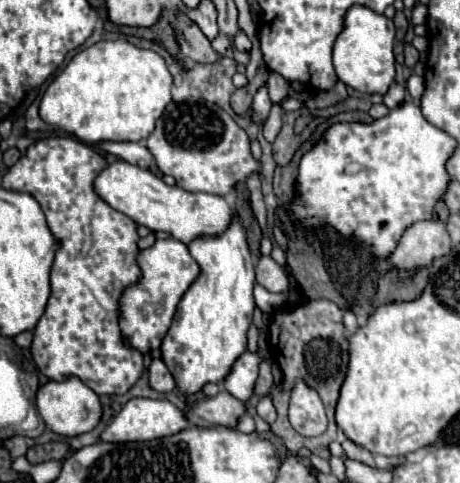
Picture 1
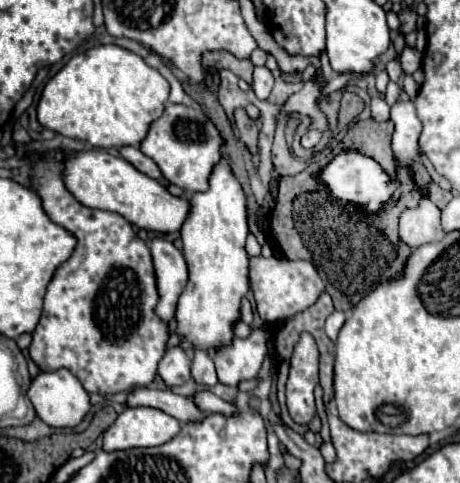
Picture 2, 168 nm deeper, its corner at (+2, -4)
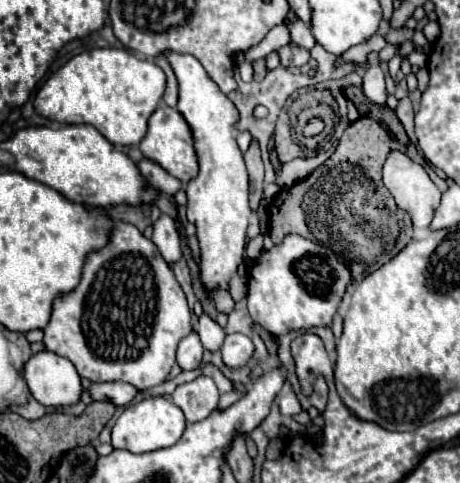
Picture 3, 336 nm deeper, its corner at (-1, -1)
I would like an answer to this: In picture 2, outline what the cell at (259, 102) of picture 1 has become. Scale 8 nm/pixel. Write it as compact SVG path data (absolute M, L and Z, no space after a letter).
M255 66L253 70L253 92L259 100L267 100L273 88L273 74L265 66Z

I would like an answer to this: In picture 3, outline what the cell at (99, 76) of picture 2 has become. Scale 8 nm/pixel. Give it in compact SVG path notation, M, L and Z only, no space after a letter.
M92 49L92 53L80 53L60 67L36 93L34 109L38 115L58 123L88 123L96 127L112 145L136 145L146 135L148 117L158 107L166 87L164 71L148 59L136 59L126 49Z

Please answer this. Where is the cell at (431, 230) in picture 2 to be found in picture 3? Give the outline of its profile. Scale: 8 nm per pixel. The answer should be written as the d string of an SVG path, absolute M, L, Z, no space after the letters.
M392 149L384 163L384 185L388 187L390 195L394 197L396 205L406 209L412 217L414 227L428 227L434 215L434 209L440 205L440 189L434 185L434 181L428 177L426 169L418 163L414 163L410 157L406 157L402 151Z

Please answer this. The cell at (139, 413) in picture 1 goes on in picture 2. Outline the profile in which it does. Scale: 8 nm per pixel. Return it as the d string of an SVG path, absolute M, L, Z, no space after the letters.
M125 408L103 434L103 450L127 450L161 446L169 442L181 424L157 408Z

